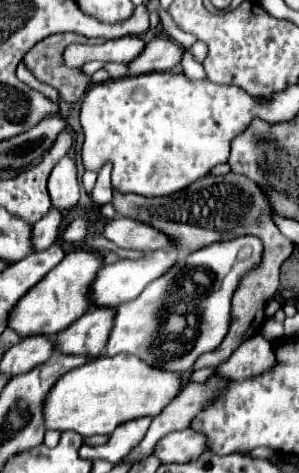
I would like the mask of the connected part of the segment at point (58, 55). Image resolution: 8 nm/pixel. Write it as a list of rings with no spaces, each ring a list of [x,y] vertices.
[[[52,34],[40,40],[36,46],[32,46],[24,60],[38,80],[52,84],[58,90],[60,100],[78,102],[82,94],[88,90],[92,78],[86,76],[80,68],[66,68],[62,52],[68,44],[98,44],[98,42],[100,40],[92,40],[80,34]]]

